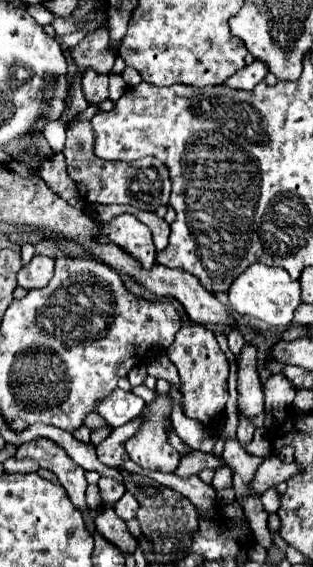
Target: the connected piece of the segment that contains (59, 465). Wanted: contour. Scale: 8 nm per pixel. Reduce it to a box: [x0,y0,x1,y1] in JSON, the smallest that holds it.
[16,438,94,536]

